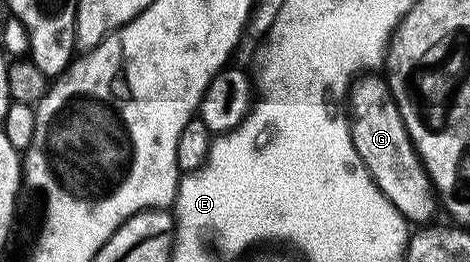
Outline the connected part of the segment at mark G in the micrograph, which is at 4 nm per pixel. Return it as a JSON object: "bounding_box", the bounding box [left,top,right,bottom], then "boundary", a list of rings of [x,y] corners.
{"bounding_box":[346,72,438,223],"boundary":[[[376,72],[357,77],[346,99],[346,106],[350,111],[352,143],[362,164],[376,182],[376,187],[392,201],[394,208],[398,208],[400,215],[408,219],[409,223],[431,223],[428,221],[435,216],[436,206],[438,210],[438,195],[432,188],[424,162],[406,132],[402,112],[398,112],[398,104],[392,98],[387,81]]]}

